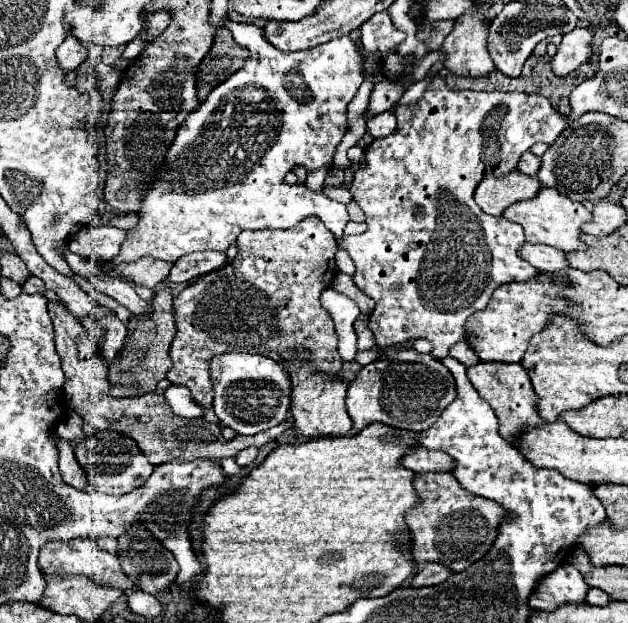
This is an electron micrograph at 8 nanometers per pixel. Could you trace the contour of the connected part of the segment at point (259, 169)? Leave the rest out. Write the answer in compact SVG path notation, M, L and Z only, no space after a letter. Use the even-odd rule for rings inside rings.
M224 19L222 23L224 27L228 27L232 31L232 37L238 45L248 47L250 49L250 59L244 63L242 69L238 69L232 77L228 77L224 83L216 85L210 95L202 101L200 109L196 109L196 113L190 113L188 119L184 121L184 125L180 125L178 133L176 133L176 141L172 143L172 149L168 149L166 155L166 163L160 171L160 177L156 179L156 185L152 185L152 189L148 191L148 197L144 199L144 211L140 211L140 225L132 229L132 235L124 241L120 253L114 257L112 263L130 263L130 261L138 261L144 255L152 255L152 257L160 257L164 261L178 261L180 255L188 255L192 251L206 251L206 249L218 249L218 251L226 251L244 229L288 229L294 227L298 221L302 221L304 217L316 215L324 221L324 225L334 233L336 239L342 237L344 227L348 223L348 213L346 213L346 205L336 203L332 199L328 199L324 193L318 191L310 191L304 185L284 185L284 175L288 171L292 171L294 167L302 165L308 171L316 171L322 167L332 167L332 159L336 153L338 143L342 141L344 133L346 133L346 107L352 101L352 97L356 95L358 87L364 81L362 75L362 55L358 51L358 47L352 43L350 37L338 37L332 39L324 45L316 45L312 49L304 49L304 51L292 51L292 53L284 53L280 49L276 49L272 43L266 41L264 37L264 27L262 25L254 25L254 23L236 23L232 19Z

